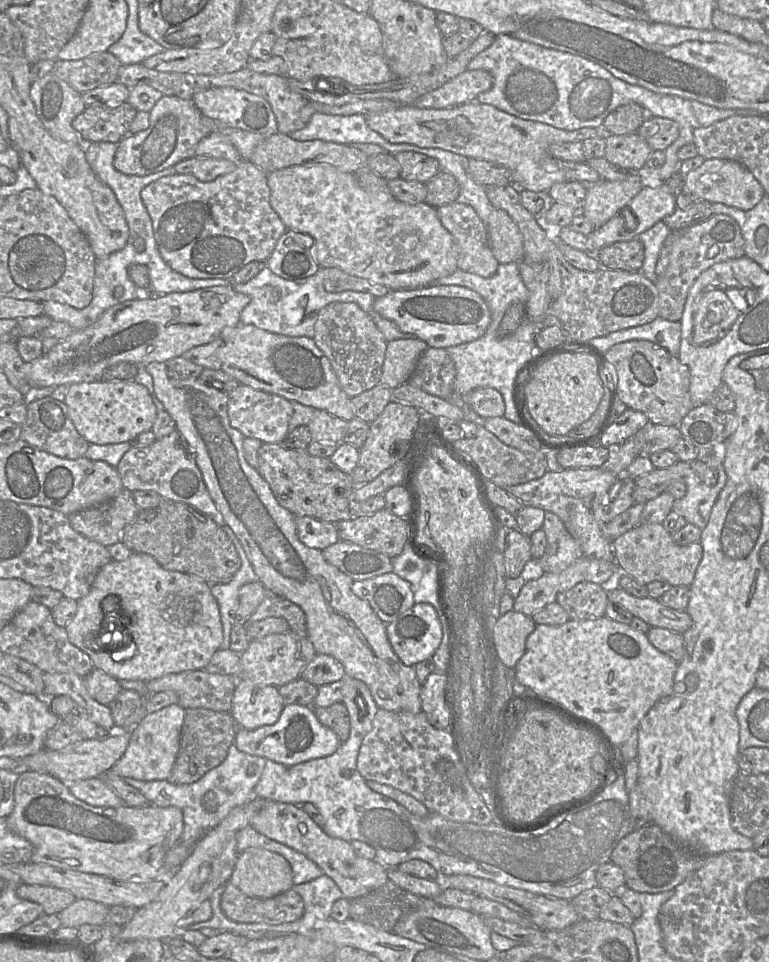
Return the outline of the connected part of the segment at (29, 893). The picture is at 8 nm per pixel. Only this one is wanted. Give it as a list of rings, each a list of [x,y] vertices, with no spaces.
[[[24,883],[17,888],[16,894],[21,899],[40,904],[47,915],[59,914],[77,899],[63,889]]]

